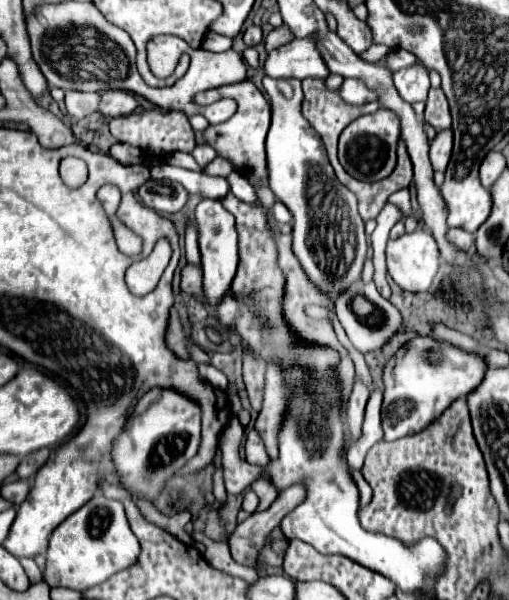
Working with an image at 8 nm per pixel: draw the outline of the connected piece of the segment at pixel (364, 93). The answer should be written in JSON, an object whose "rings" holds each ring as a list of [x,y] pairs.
{"rings":[[[345,79],[339,89],[339,95],[349,105],[363,105],[363,103],[375,101],[373,93],[363,83],[357,83],[357,79]]]}

